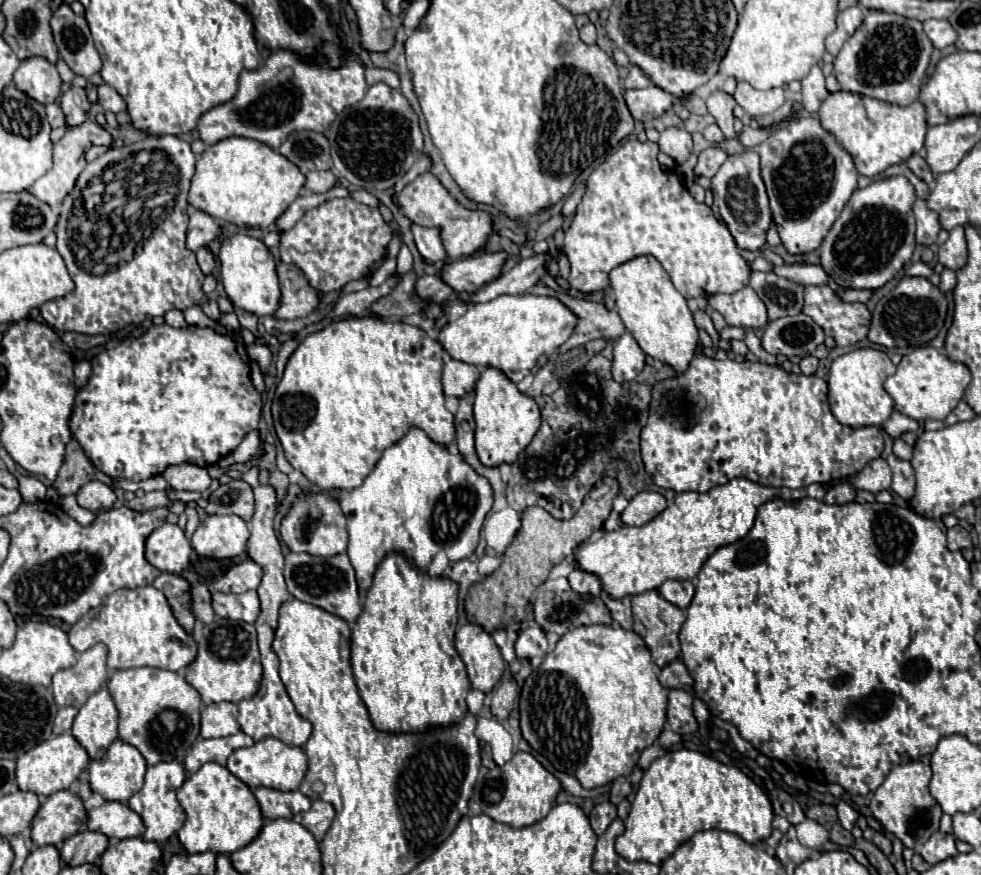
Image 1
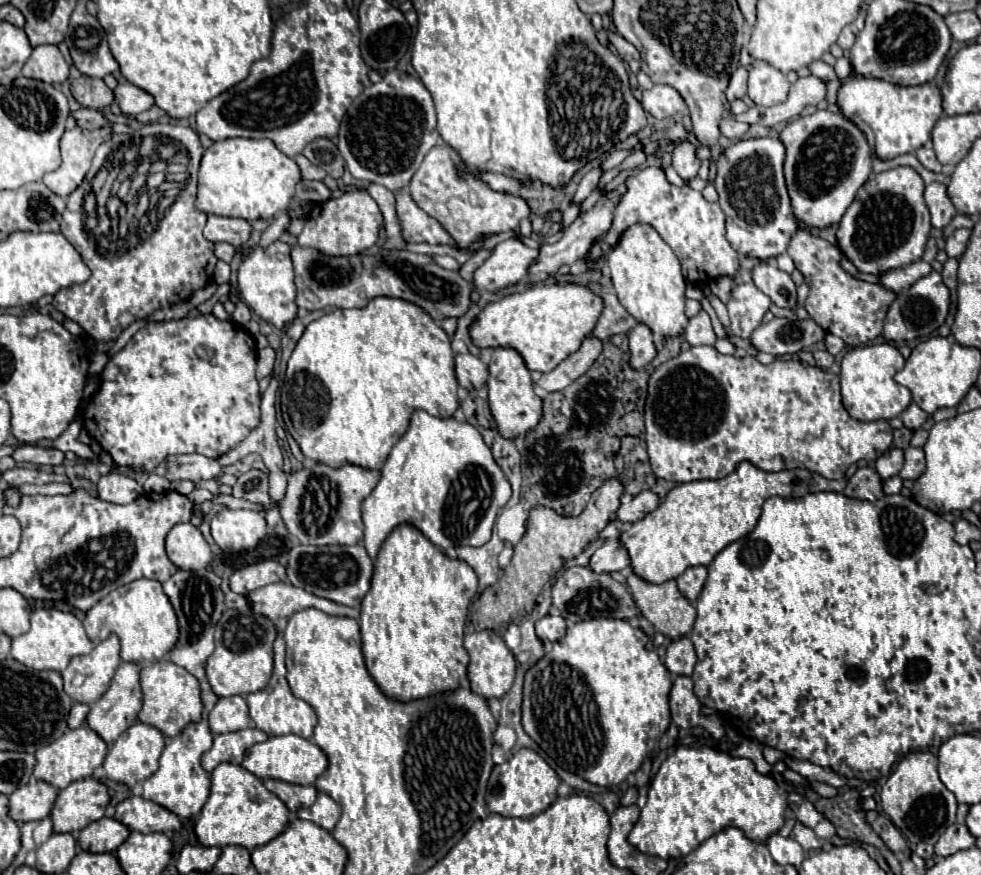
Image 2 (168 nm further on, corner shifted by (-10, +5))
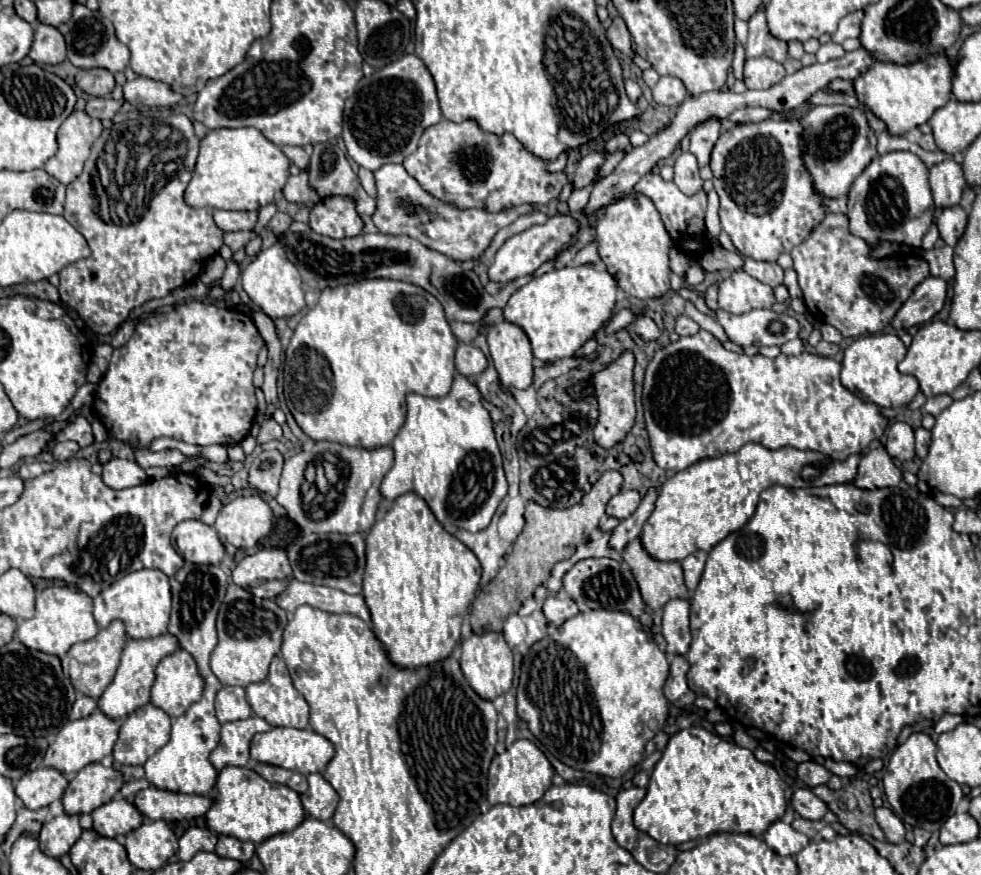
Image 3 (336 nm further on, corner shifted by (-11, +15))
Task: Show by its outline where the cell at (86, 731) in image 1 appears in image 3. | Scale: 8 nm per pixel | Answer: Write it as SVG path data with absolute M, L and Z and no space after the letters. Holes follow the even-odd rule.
M168 634L152 638L152 640L128 640L126 648L122 652L122 660L116 670L116 676L98 700L100 712L112 720L122 720L128 714L132 714L136 708L148 704L150 702L150 688L154 682L154 668L164 656L172 654L176 648L178 648L176 638L168 636Z

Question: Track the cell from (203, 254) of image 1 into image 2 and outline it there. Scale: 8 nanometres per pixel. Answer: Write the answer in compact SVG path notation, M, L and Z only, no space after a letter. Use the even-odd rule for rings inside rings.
M217 242L215 244L215 256L229 264L233 260L233 256L235 256L235 248L231 244L227 244L227 242Z

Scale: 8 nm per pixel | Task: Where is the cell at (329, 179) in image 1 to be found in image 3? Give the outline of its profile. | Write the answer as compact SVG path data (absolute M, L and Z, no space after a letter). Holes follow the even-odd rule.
M284 146L282 152L292 160L292 164L296 164L302 170L306 170L308 164L310 164L312 146Z

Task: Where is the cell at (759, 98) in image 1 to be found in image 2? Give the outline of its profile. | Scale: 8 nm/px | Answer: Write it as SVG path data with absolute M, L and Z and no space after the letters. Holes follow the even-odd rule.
M759 64L749 72L749 98L759 106L775 106L787 98L787 78L769 64Z

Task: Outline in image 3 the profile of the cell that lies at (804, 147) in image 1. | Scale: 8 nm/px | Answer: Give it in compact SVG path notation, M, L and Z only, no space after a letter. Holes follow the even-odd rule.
M812 106L802 118L804 150L802 162L812 176L814 190L822 198L846 196L856 176L870 164L876 154L876 136L866 114L852 106Z

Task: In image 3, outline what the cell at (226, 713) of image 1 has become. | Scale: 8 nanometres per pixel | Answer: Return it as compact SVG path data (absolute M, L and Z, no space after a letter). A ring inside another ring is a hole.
M224 686L216 694L216 718L220 724L244 720L252 714L242 686Z

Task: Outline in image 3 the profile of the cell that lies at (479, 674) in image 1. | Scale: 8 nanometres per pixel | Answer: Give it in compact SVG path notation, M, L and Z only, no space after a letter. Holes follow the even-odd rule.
M484 632L484 634L470 634L470 638L462 640L462 658L460 658L462 672L476 694L484 696L486 700L494 700L496 696L504 694L512 686L514 676L514 660L512 650L508 648L504 636L500 632Z

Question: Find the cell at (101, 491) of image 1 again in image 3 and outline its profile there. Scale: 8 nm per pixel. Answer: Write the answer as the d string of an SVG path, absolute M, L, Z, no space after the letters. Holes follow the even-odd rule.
M112 458L106 464L102 464L102 480L106 486L114 488L114 490L124 490L124 488L132 488L132 486L140 486L148 480L146 472L130 460L120 460L120 458Z

